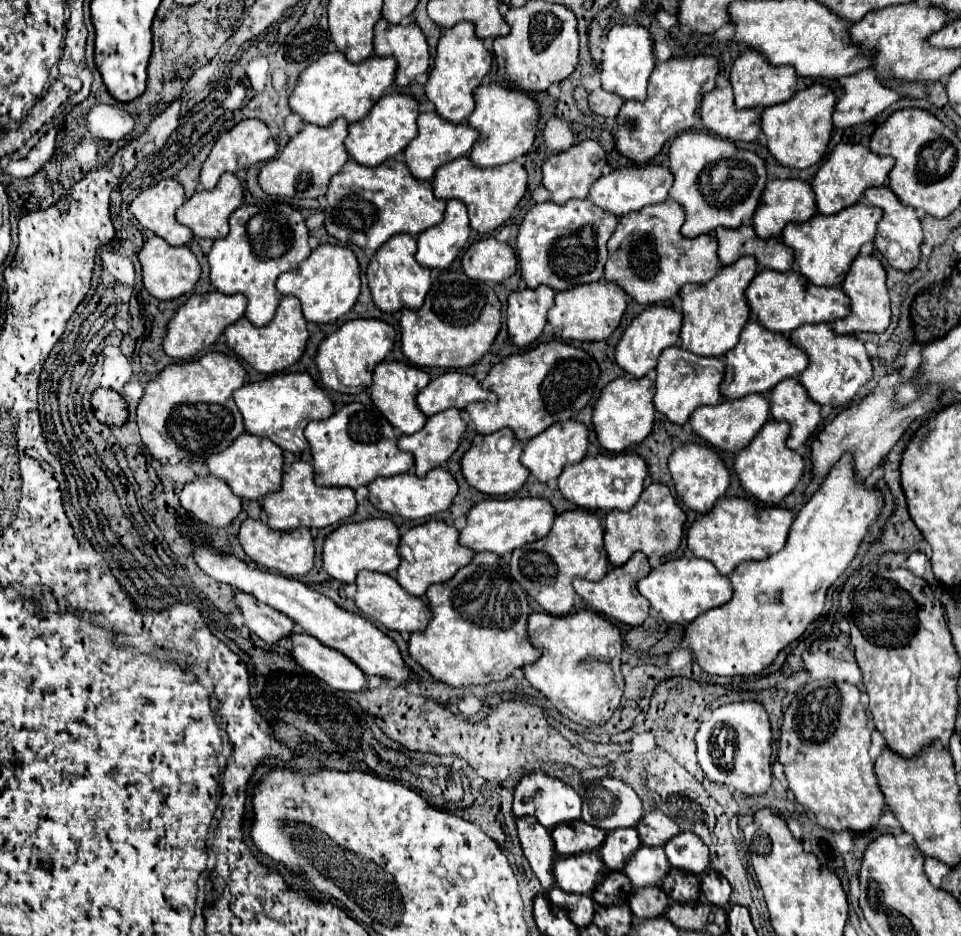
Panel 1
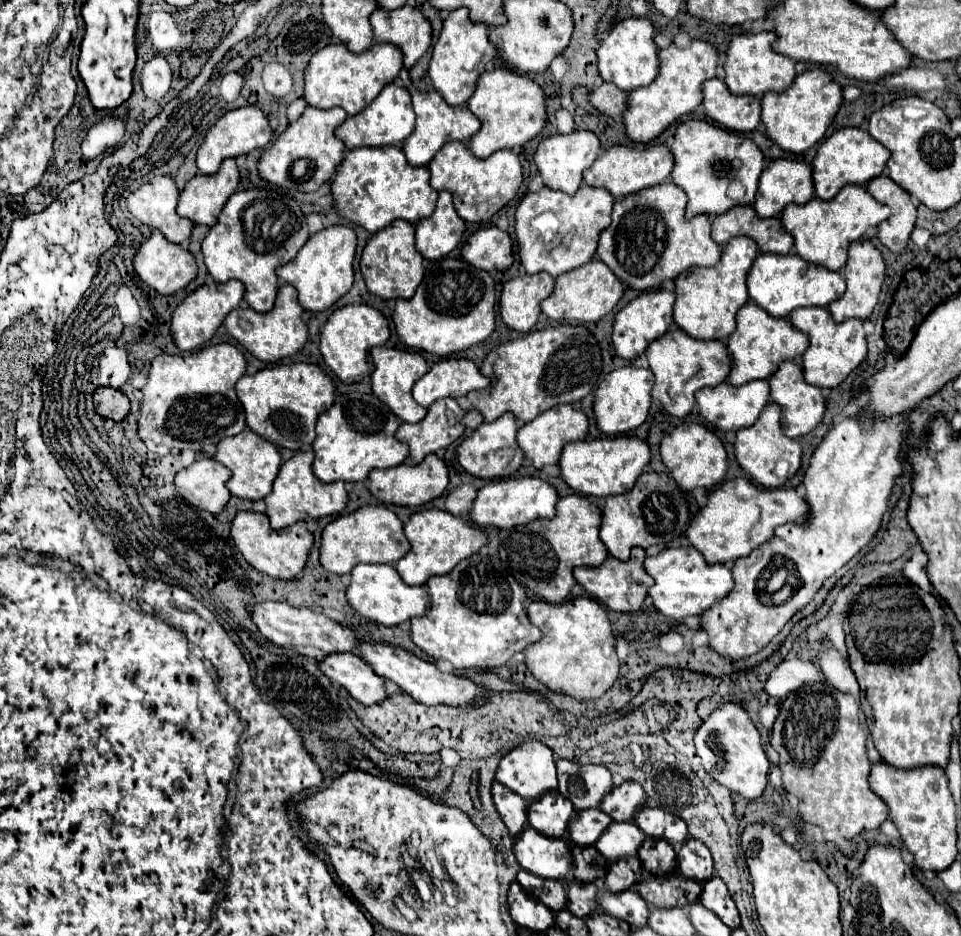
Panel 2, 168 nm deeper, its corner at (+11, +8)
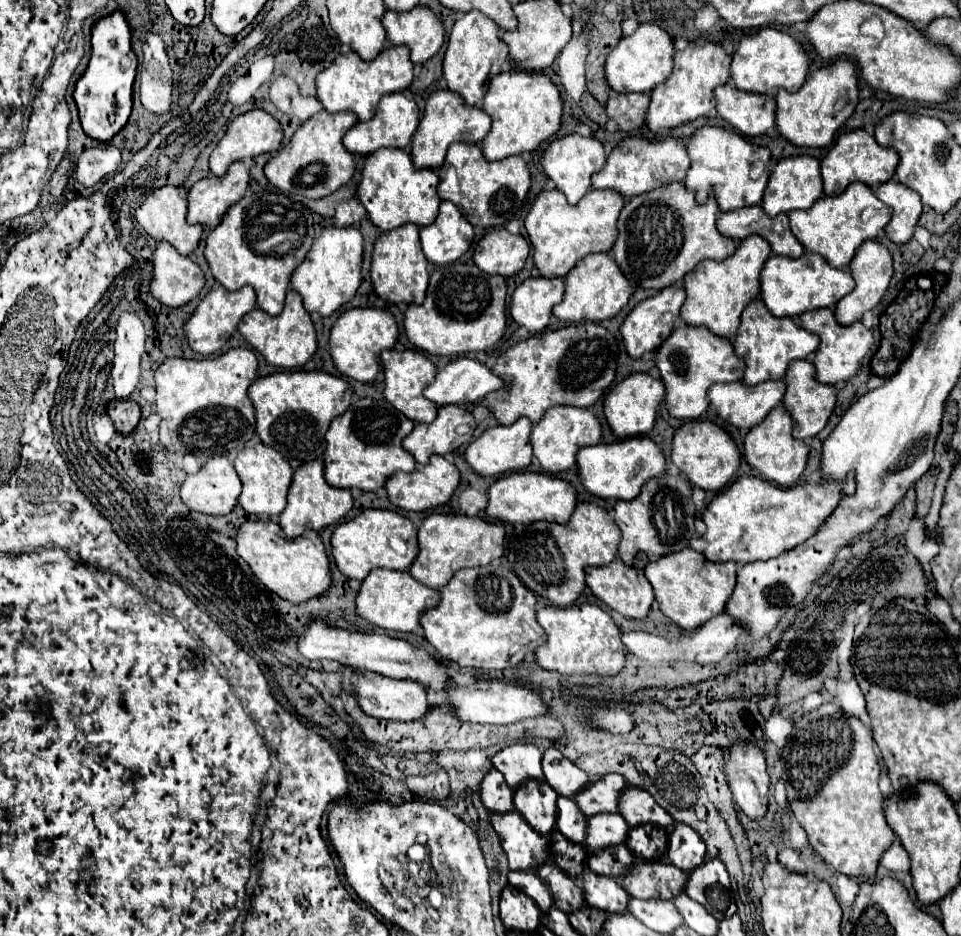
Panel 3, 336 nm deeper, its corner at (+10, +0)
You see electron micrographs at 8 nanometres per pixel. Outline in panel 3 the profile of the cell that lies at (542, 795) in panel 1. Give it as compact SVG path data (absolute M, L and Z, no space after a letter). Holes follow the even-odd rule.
M514 744L500 750L492 764L504 774L508 786L516 790L526 780L544 780L542 774L542 752L534 744Z

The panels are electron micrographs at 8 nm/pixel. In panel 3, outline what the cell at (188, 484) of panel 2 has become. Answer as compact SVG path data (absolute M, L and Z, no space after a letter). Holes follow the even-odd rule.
M210 458L196 474L186 476L180 488L182 502L202 514L224 516L240 496L240 478L228 458Z

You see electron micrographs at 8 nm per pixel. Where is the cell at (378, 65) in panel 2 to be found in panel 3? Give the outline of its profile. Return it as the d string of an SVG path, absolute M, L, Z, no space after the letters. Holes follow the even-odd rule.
M388 46L378 54L378 58L370 62L358 58L354 52L340 54L330 64L330 68L322 70L316 76L316 96L326 112L354 112L360 122L366 122L376 114L378 100L384 94L402 92L410 86L414 78L412 70L414 64L410 62L410 50L406 50L406 46Z

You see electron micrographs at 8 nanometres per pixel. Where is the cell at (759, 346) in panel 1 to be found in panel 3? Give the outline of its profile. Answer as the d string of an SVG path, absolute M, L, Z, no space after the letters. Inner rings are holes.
M762 300L750 302L742 312L742 322L738 328L738 336L734 340L734 352L744 360L744 386L754 386L768 380L780 380L786 374L786 368L792 360L804 360L818 348L818 336L802 330L792 318L776 318L772 316Z

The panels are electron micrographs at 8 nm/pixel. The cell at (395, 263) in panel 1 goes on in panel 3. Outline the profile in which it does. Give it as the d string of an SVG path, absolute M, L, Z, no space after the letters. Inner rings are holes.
M404 224L390 232L380 234L378 240L374 242L370 278L372 278L374 292L386 302L418 304L424 300L428 288L428 260L424 258L424 252L420 248L418 232L420 232L418 226Z

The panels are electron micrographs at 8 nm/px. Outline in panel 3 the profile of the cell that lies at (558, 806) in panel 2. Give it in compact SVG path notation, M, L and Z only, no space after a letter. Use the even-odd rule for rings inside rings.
M526 782L518 794L514 794L514 806L538 830L538 834L550 834L556 826L558 794L546 782Z

